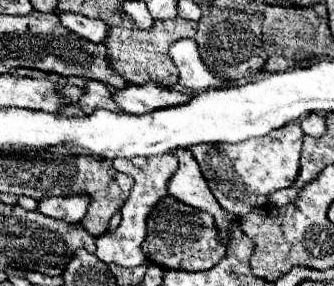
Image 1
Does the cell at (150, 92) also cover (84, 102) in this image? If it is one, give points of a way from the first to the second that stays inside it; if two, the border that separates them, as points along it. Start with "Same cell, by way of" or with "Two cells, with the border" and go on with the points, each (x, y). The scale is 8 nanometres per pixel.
Two cells, with the border (116, 90), (116, 92), (114, 92), (113, 95), (114, 102), (117, 103), (118, 108), (122, 109), (122, 112)

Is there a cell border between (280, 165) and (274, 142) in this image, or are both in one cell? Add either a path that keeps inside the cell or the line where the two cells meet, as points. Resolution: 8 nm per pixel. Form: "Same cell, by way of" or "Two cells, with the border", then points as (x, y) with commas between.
Same cell, by way of (278, 154)

